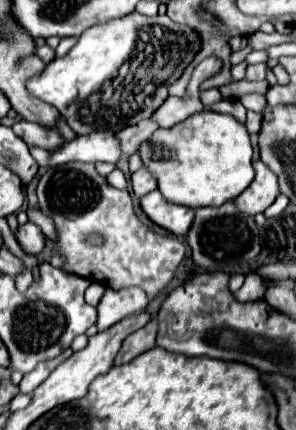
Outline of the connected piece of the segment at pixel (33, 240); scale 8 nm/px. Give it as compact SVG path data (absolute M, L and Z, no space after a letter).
M26 222L24 226L18 228L18 236L16 236L16 240L18 240L20 248L22 248L26 254L36 256L36 254L42 252L44 242L46 242L46 236L44 236L44 232L42 232L36 224Z

